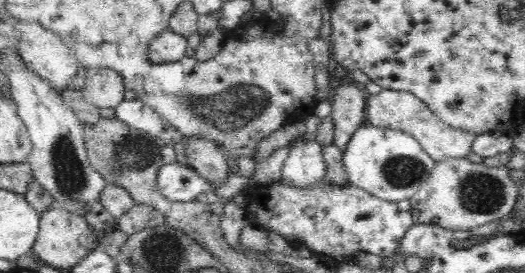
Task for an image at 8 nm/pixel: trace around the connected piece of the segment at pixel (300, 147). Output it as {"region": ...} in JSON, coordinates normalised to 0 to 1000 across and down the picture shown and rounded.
{"region":[[[562,498],[550,513],[550,579],[539,608],[539,667],[566,689],[589,689],[623,652],[615,535],[604,513]]]}

